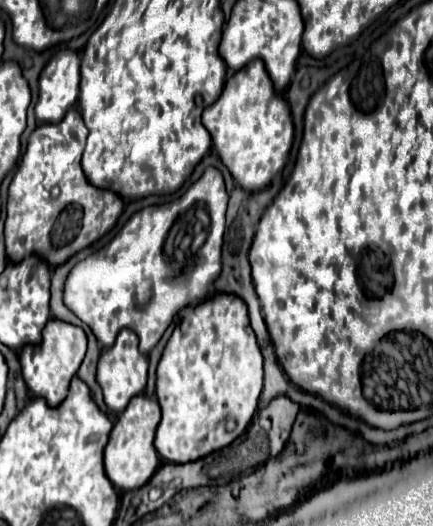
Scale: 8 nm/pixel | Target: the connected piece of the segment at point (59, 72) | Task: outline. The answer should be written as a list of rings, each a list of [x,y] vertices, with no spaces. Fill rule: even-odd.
[[[61,50],[43,68],[39,78],[39,102],[35,106],[37,120],[61,122],[65,112],[77,102],[79,62],[77,52]]]

